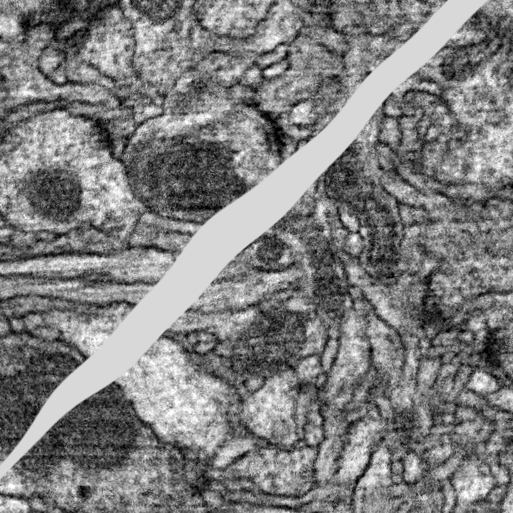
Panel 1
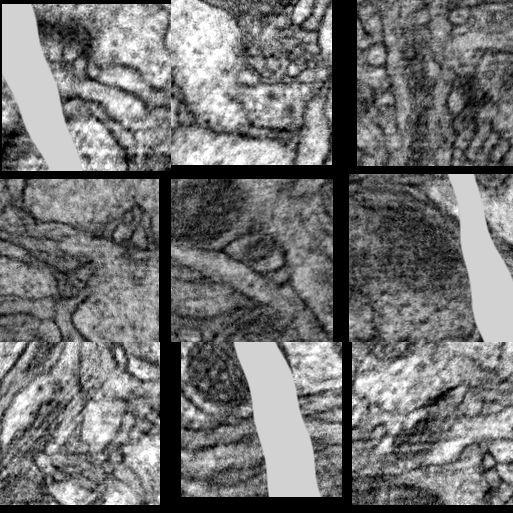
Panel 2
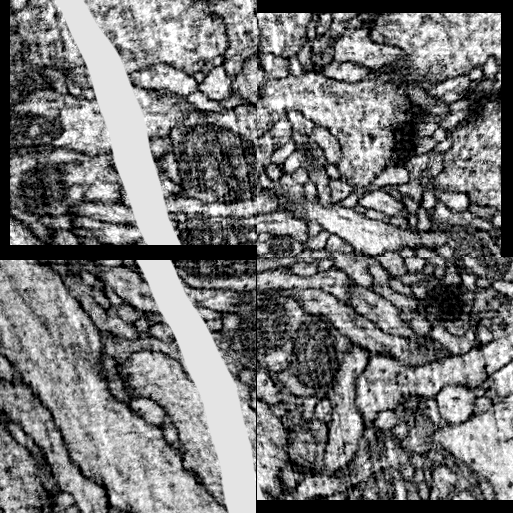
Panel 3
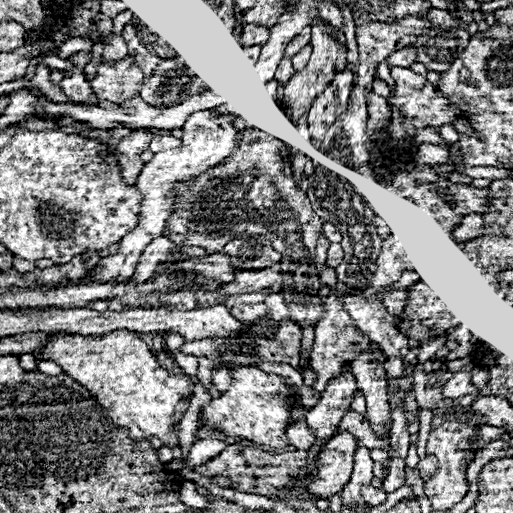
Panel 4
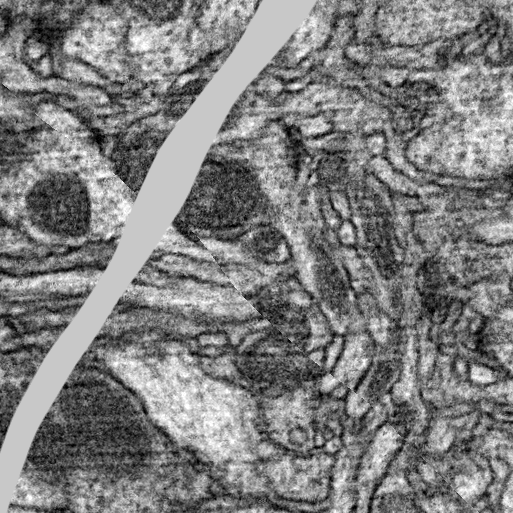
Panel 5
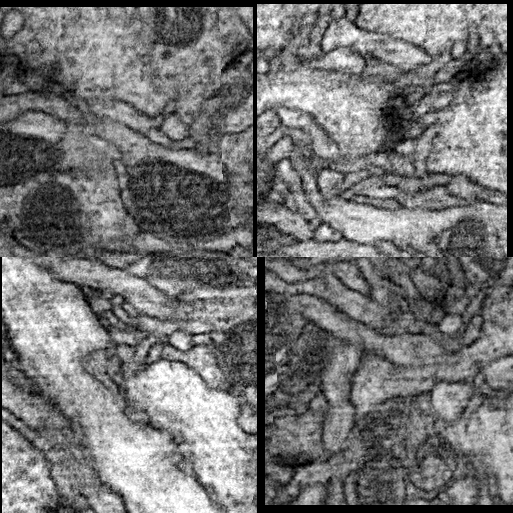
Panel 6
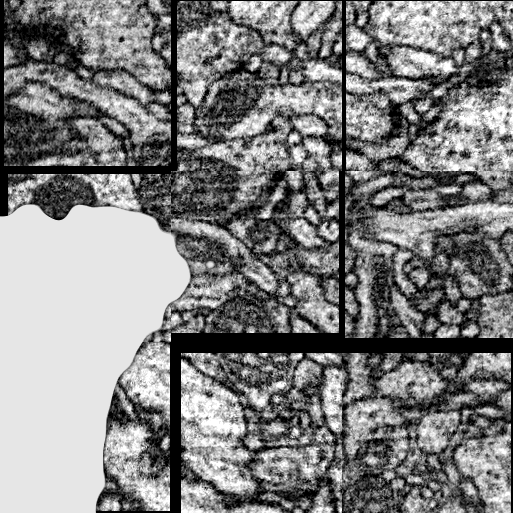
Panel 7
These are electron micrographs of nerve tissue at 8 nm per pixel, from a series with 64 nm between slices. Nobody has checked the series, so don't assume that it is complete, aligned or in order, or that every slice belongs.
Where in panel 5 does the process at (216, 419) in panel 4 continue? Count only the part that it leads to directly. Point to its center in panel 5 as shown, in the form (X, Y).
(295, 410)

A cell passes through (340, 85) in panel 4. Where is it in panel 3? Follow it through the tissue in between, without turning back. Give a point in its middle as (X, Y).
(300, 124)

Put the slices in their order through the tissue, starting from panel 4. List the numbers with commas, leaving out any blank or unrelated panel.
4, 1, 5, 2, 7, 6, 3

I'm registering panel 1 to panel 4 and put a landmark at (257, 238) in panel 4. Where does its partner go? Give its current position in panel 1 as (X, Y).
(275, 238)

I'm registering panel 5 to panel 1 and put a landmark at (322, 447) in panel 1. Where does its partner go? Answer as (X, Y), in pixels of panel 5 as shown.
(340, 454)

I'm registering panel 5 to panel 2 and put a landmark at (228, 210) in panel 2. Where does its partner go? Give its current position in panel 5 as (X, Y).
(244, 199)

